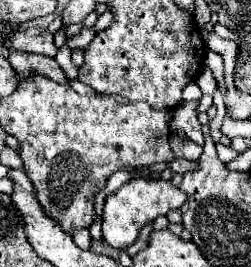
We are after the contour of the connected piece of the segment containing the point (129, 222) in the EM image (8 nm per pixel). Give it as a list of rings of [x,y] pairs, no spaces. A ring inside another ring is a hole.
[[[144,177],[130,179],[114,195],[106,197],[104,215],[102,215],[102,237],[108,245],[116,249],[126,249],[136,241],[142,225],[154,221],[158,215],[166,215],[170,209],[178,209],[184,201],[186,201],[184,191],[172,185],[172,181],[144,179]]]

